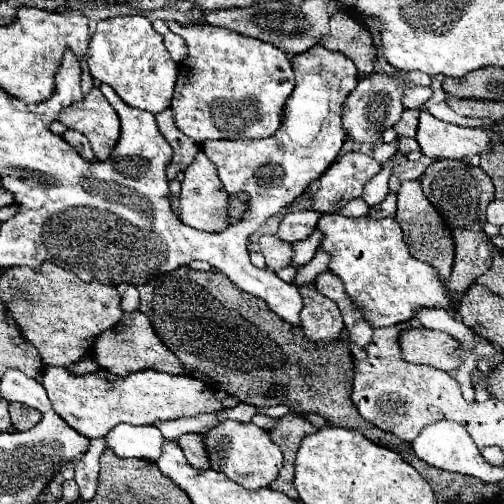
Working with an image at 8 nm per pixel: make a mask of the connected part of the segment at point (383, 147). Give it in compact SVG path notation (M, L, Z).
M390 142L390 144L376 144L374 146L374 160L378 162L386 162L388 158L392 158L398 150L398 142Z

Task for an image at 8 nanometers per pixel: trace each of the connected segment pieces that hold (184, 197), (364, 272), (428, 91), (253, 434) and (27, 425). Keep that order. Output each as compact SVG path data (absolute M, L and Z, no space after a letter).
M200 150L194 158L194 162L184 172L182 192L180 192L180 220L186 226L192 226L202 232L222 232L222 228L228 228L230 216L228 216L228 192L224 190L216 166L204 156Z
M322 214L316 228L324 234L320 248L332 258L330 272L342 278L346 294L360 304L362 316L372 328L408 322L418 308L454 310L454 300L446 292L444 282L436 276L436 270L410 256L394 218L372 220L368 216L346 218L340 214Z
M404 84L404 108L422 108L424 102L428 102L432 96L432 88L424 86L414 86L414 84Z
M226 420L220 426L212 428L206 438L206 448L210 454L212 468L216 472L226 474L246 490L258 490L258 488L268 488L278 472L282 470L282 452L280 448L270 440L270 434L256 424L240 424L234 420Z
M10 402L8 410L10 410L10 420L12 420L14 432L30 430L30 428L34 428L42 420L42 414L38 410L28 408L24 404L18 404L18 402Z

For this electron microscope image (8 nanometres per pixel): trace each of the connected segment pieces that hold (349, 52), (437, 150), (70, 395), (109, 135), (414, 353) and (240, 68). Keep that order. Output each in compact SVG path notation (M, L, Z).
M340 10L332 16L330 28L332 30L328 36L324 36L322 46L350 58L358 68L358 76L370 76L376 60L376 48L370 32L352 14Z
M420 110L416 140L422 154L442 160L442 158L466 158L472 154L486 152L494 140L490 140L486 128L462 128L434 118L428 110Z
M52 366L44 370L42 384L56 414L90 440L106 436L120 422L148 426L156 420L172 420L222 410L222 402L214 398L214 392L202 380L190 376L172 376L158 370L142 370L130 376L116 376L108 370L98 370L78 376L62 366Z
M92 88L84 100L64 108L60 122L82 132L90 140L98 160L110 158L110 152L120 136L120 120L100 88Z
M410 328L400 336L404 360L426 364L444 372L452 372L462 364L458 346L458 340L454 340L450 334L428 328Z
M168 22L168 28L180 34L190 34L190 50L188 56L178 64L178 80L170 102L176 126L186 136L202 144L206 140L268 138L278 130L284 102L294 90L294 70L290 66L288 56L284 56L284 52L280 52L272 44L242 36L238 32L220 26L210 26L210 24L178 26L176 22Z

